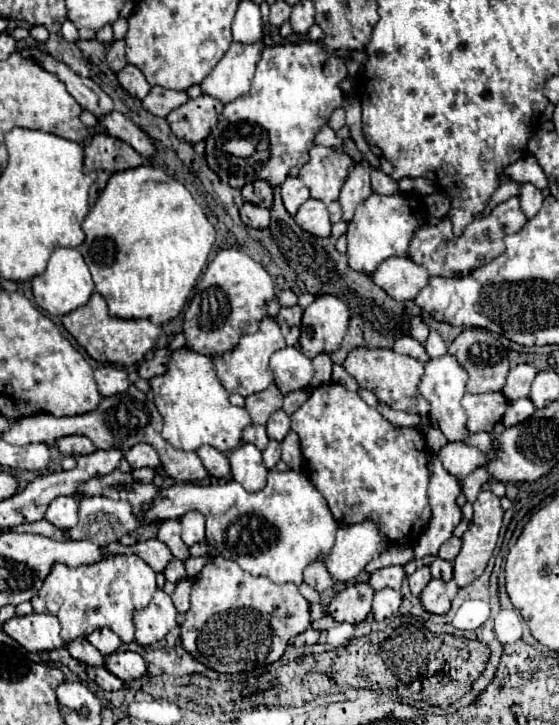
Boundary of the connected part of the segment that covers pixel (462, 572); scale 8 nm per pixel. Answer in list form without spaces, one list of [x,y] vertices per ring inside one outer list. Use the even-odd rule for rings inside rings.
[[[481,491],[477,501],[473,503],[473,521],[469,525],[469,529],[465,531],[465,535],[461,537],[463,541],[463,549],[461,553],[455,557],[455,577],[453,581],[459,585],[459,587],[465,587],[469,585],[471,581],[475,581],[487,567],[487,561],[489,557],[493,555],[493,549],[497,545],[499,539],[499,531],[502,526],[504,510],[499,503],[499,497],[493,495],[491,491]]]

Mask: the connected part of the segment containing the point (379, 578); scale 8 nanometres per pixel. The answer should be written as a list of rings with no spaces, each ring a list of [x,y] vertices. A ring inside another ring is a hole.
[[[397,565],[397,567],[385,567],[385,569],[379,569],[379,571],[371,573],[371,577],[369,577],[367,583],[369,583],[369,587],[371,587],[373,591],[381,591],[381,589],[385,589],[385,587],[391,587],[391,589],[399,591],[403,579],[405,579],[403,567]]]

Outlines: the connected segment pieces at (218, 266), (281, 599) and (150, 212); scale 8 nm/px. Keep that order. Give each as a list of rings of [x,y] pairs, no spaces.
[[[237,249],[219,251],[207,265],[183,315],[183,335],[187,339],[187,347],[211,359],[219,359],[223,353],[235,349],[241,335],[255,333],[259,329],[273,297],[275,283],[259,263]]]
[[[215,555],[215,559],[199,571],[197,581],[193,583],[189,601],[191,601],[191,607],[181,621],[181,647],[189,655],[193,655],[193,659],[197,659],[199,663],[207,665],[217,673],[235,675],[241,671],[251,671],[255,667],[271,665],[279,661],[279,657],[287,649],[287,643],[295,635],[311,627],[309,603],[299,593],[297,585],[293,583],[277,585],[277,583],[271,583],[269,579],[247,575],[235,561],[225,559],[223,555]]]
[[[139,165],[111,175],[95,207],[85,217],[83,231],[87,237],[79,251],[93,275],[95,289],[107,301],[109,315],[119,319],[149,319],[157,325],[181,313],[215,243],[213,225],[183,183],[151,165]]]

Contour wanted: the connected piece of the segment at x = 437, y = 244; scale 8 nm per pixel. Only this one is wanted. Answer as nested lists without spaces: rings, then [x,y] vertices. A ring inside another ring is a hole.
[[[511,197],[503,203],[499,203],[487,217],[471,221],[459,237],[453,233],[453,225],[451,225],[449,217],[443,217],[437,225],[423,223],[411,237],[407,257],[411,261],[415,261],[417,265],[425,267],[431,277],[469,275],[471,271],[475,271],[475,269],[491,263],[495,257],[499,257],[505,251],[503,237],[521,231],[525,223],[527,223],[527,217],[519,207],[519,197]]]

